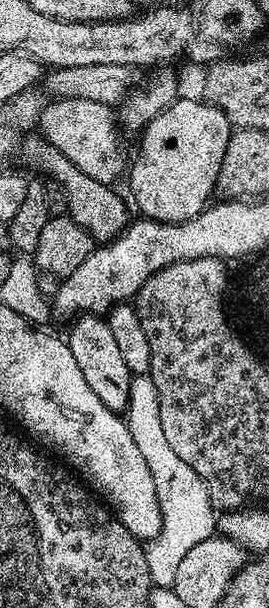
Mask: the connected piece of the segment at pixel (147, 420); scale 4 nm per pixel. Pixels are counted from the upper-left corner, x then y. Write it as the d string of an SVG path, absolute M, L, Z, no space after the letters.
M149 375L131 378L130 400L124 418L130 427L132 441L136 441L144 461L148 461L148 469L152 469L152 481L156 485L156 497L162 514L160 533L145 544L150 581L154 587L172 587L180 561L196 545L208 541L215 534L216 508L196 469L187 465L164 438L164 428L160 425L160 401L156 397L156 385Z

